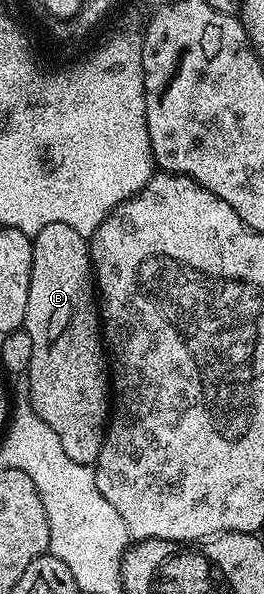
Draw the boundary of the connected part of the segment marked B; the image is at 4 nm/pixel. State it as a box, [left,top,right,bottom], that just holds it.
[23,222,109,465]

